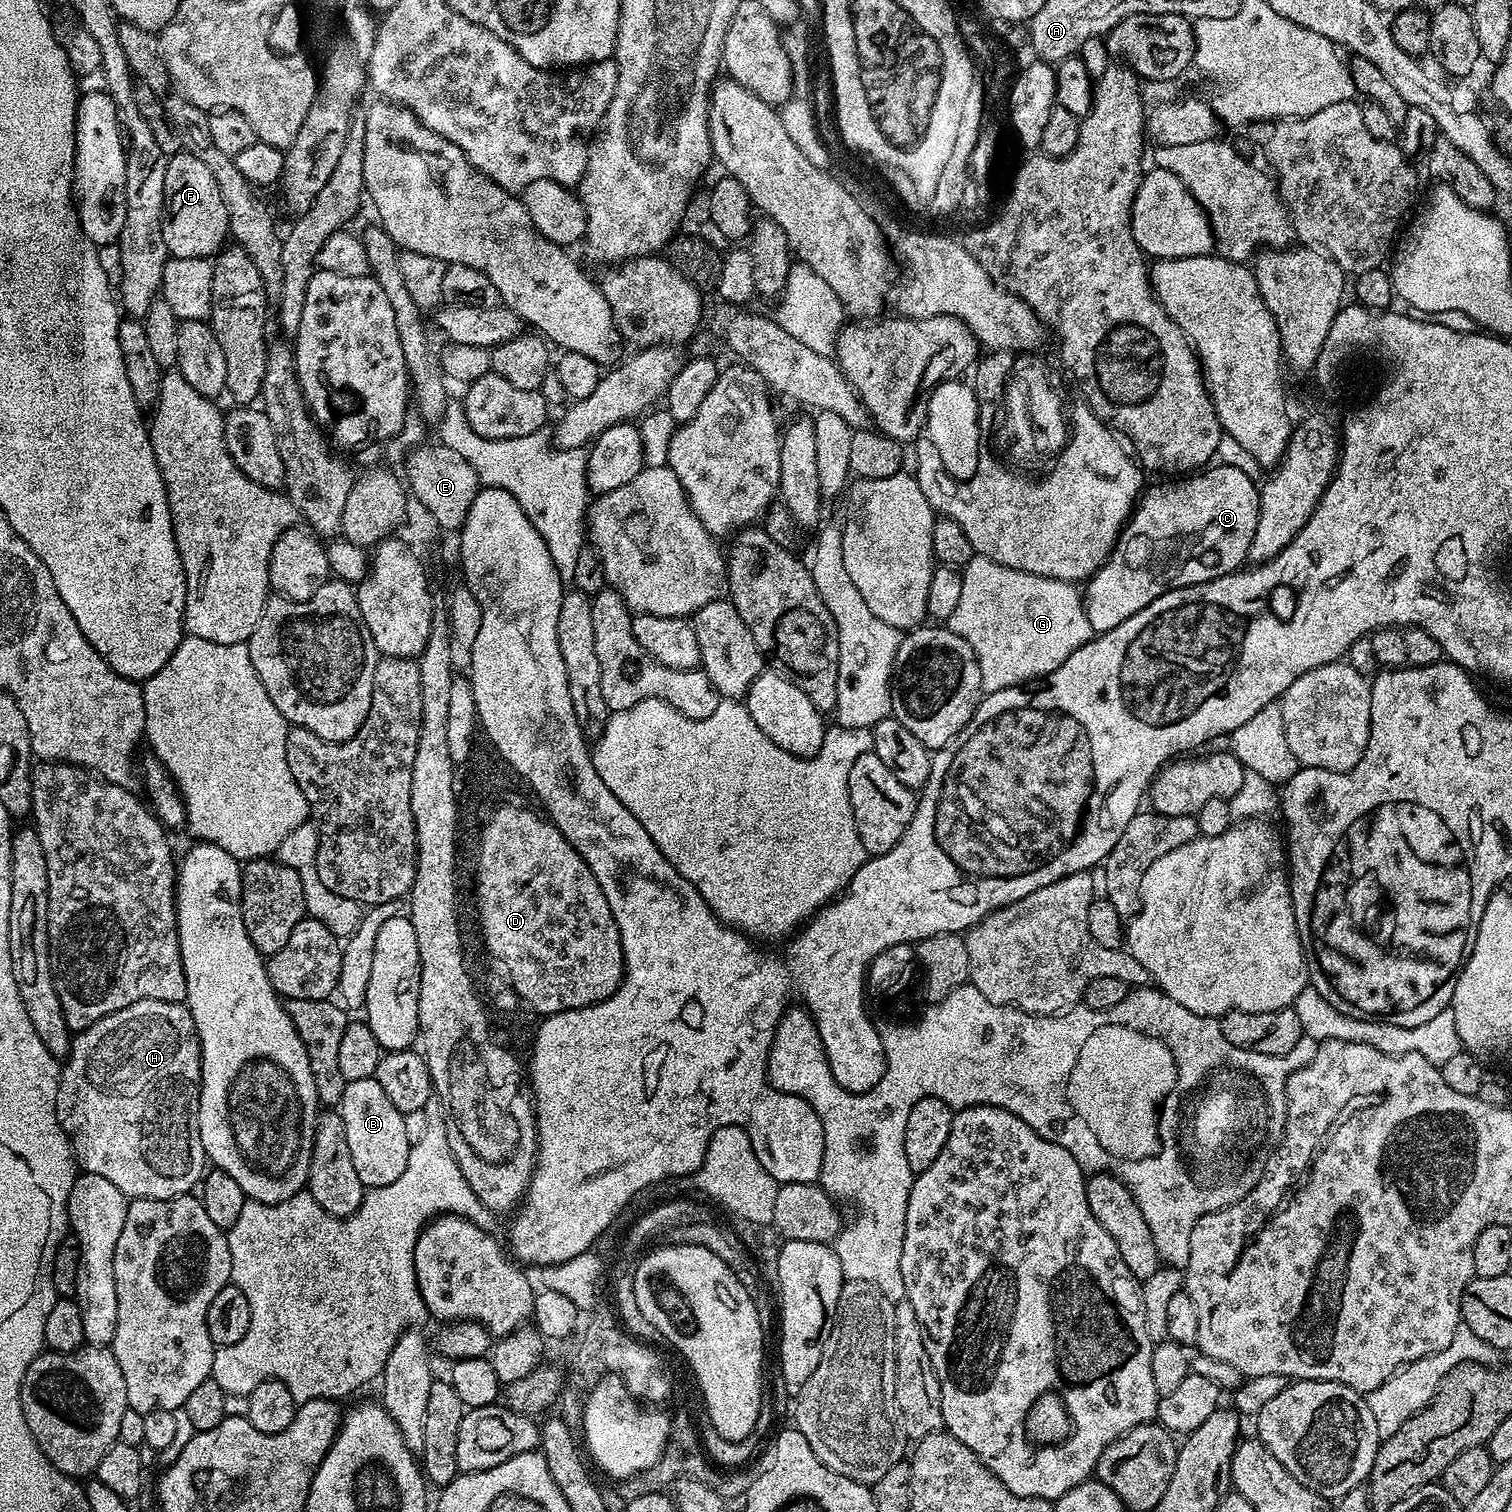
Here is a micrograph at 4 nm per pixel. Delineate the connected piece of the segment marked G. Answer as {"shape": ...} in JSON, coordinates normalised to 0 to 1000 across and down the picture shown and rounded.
{"shape":[[[646,366],[644,370],[646,372],[646,427],[644,430],[649,443],[651,458],[687,450],[700,443],[710,430],[723,423],[718,395],[711,386],[671,377],[652,368]]]}

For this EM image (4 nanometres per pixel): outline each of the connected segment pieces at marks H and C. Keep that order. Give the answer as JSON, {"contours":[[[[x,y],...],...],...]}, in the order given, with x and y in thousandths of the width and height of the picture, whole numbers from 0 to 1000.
{"contours":[[[[92,661],[65,676],[62,676],[55,683],[50,683],[48,693],[42,702],[40,708],[40,718],[37,727],[37,739],[41,747],[48,756],[48,763],[51,771],[60,776],[71,779],[75,784],[78,784],[81,790],[85,792],[96,794],[112,794],[116,791],[126,789],[133,782],[136,774],[136,765],[134,753],[131,747],[131,731],[132,731],[132,687],[128,679],[128,673],[122,664],[113,664],[106,661]]],[[[808,306],[805,306],[804,308],[805,310],[800,309],[793,313],[786,314],[785,316],[776,317],[778,317],[776,320],[765,320],[763,323],[761,321],[756,327],[755,333],[751,337],[743,358],[740,360],[739,364],[735,366],[735,368],[738,370],[819,370],[823,373],[823,371],[825,370],[825,364],[828,360],[829,353],[832,351],[832,344],[833,343],[833,323],[831,318],[827,317],[821,311],[817,310],[816,308]]]]}

